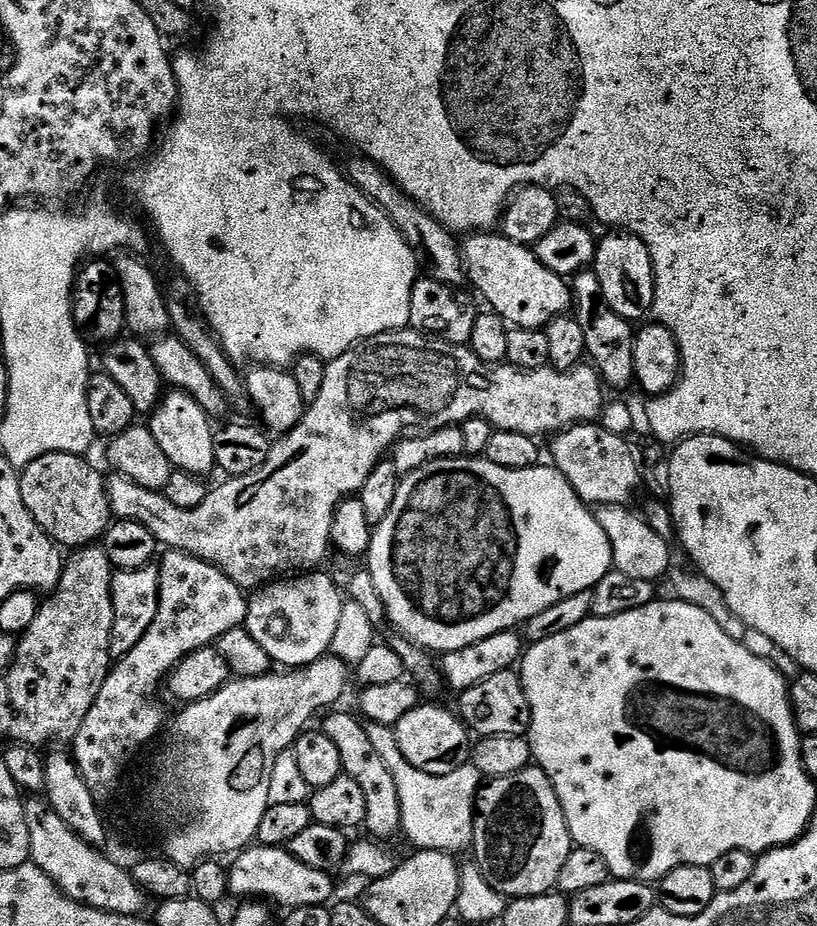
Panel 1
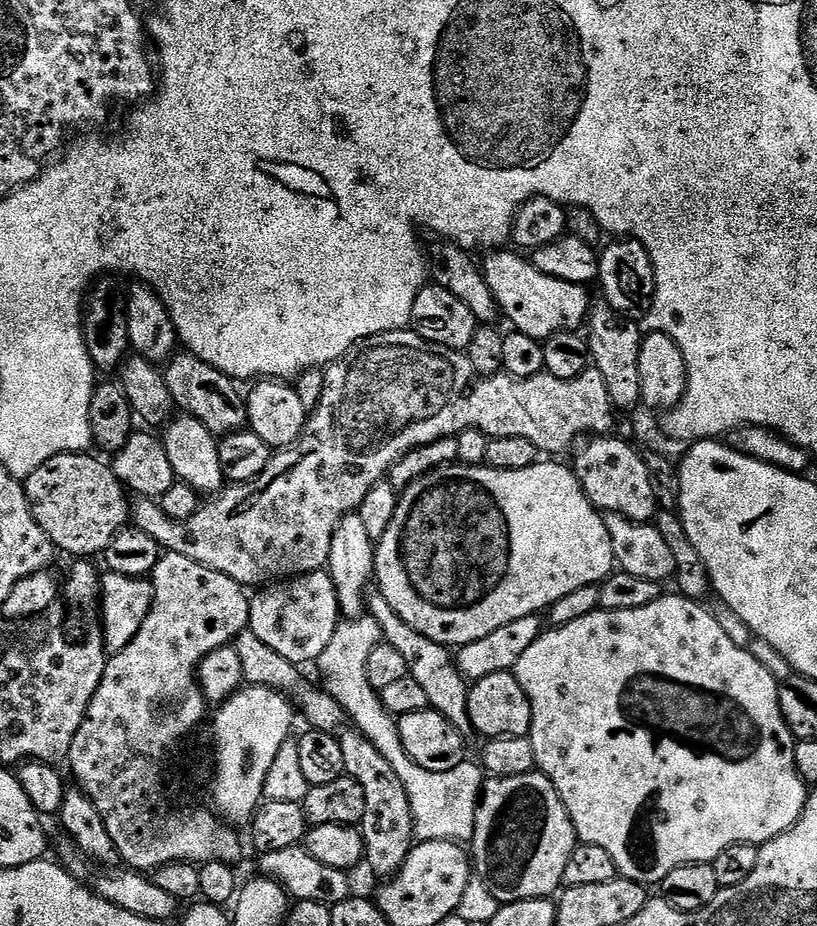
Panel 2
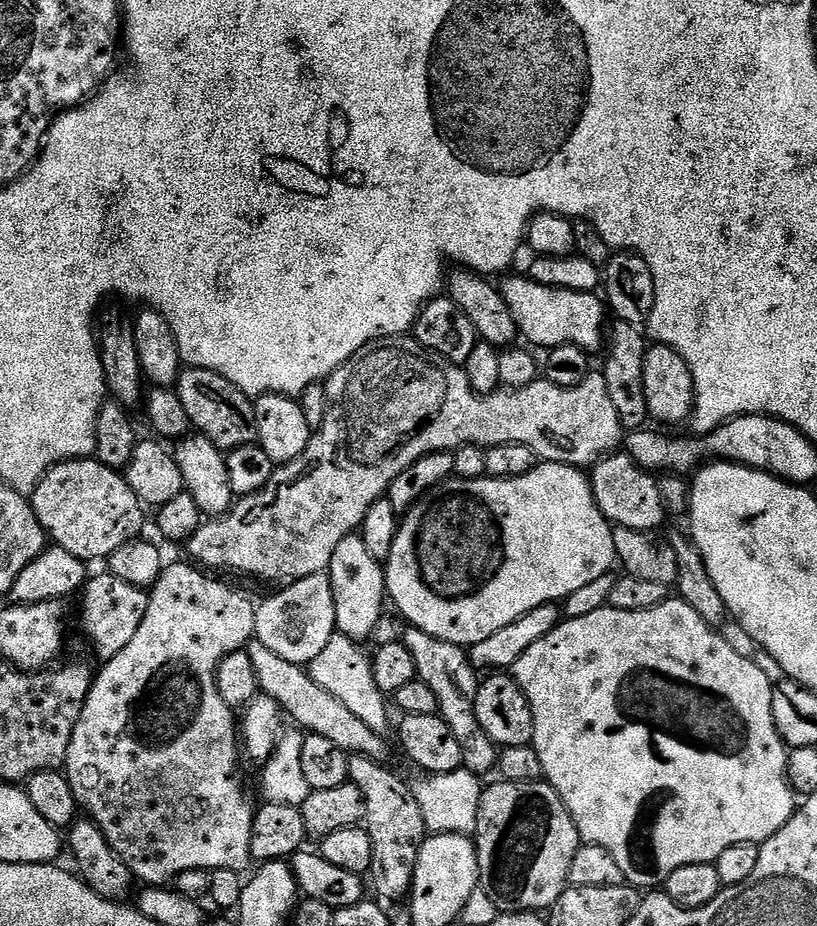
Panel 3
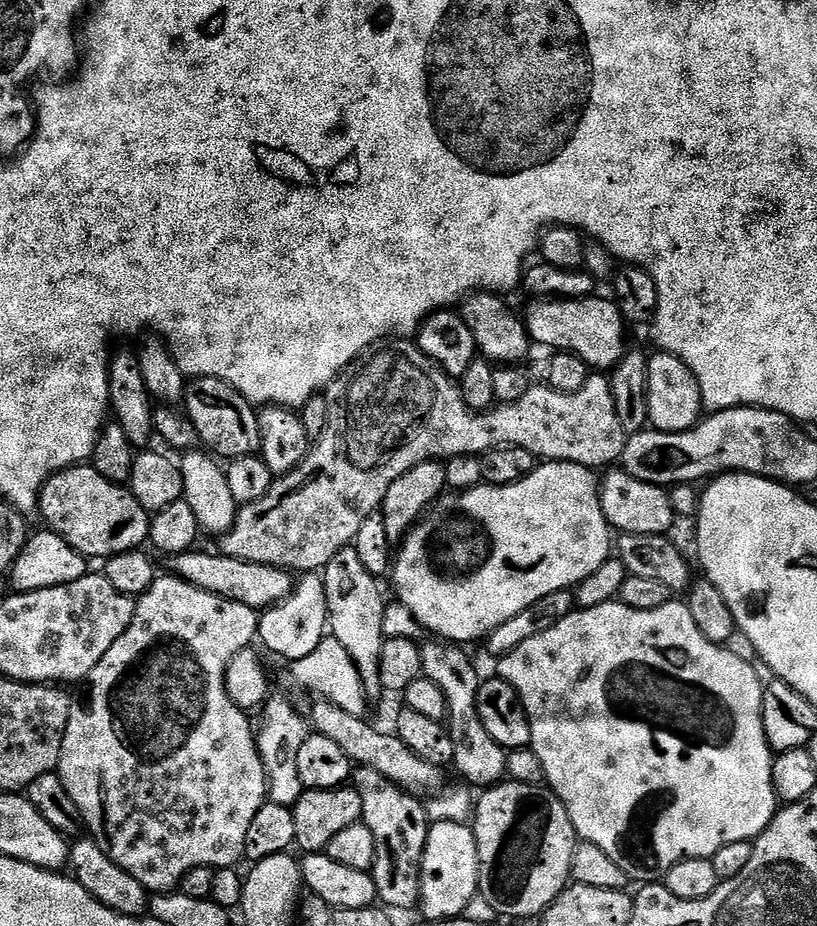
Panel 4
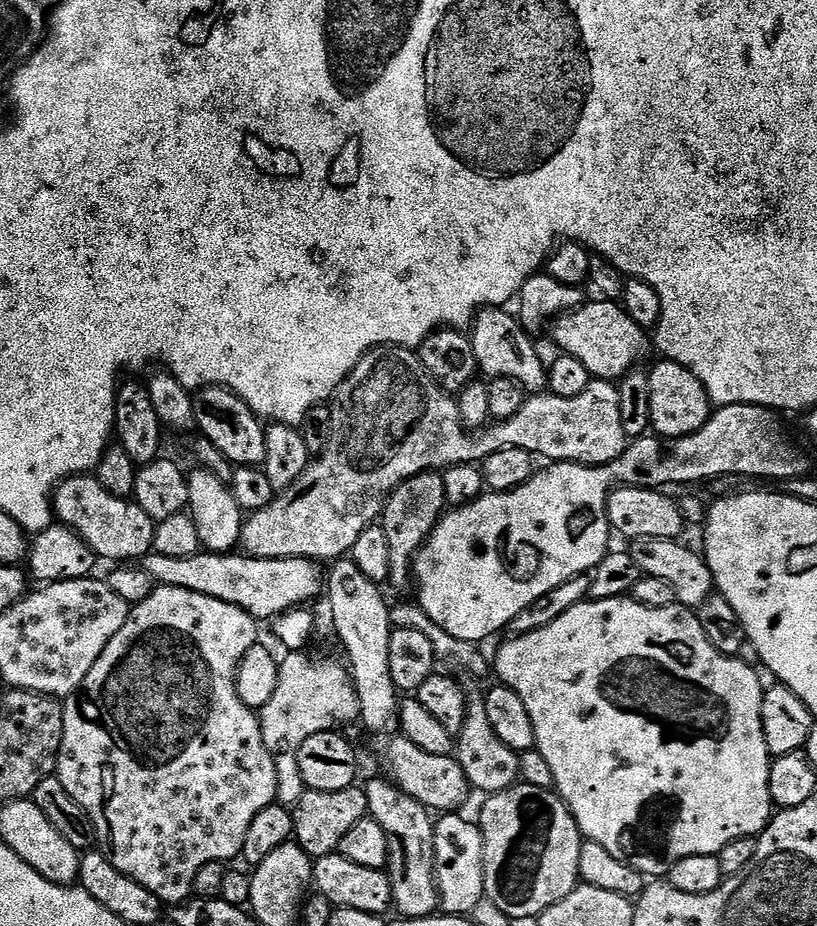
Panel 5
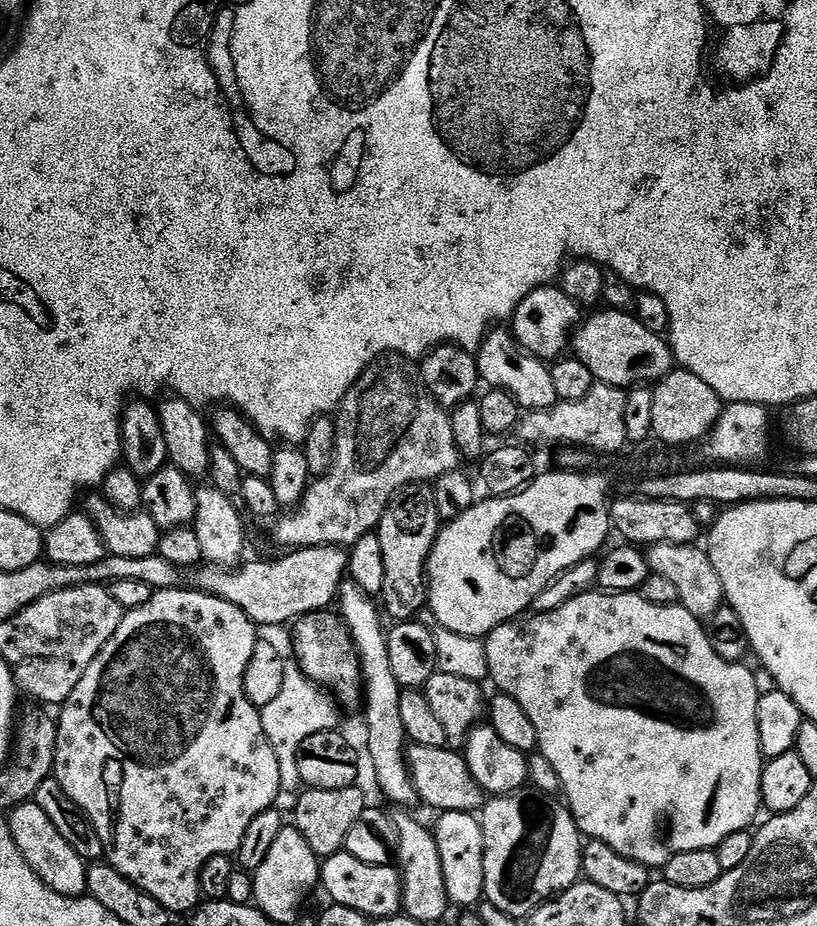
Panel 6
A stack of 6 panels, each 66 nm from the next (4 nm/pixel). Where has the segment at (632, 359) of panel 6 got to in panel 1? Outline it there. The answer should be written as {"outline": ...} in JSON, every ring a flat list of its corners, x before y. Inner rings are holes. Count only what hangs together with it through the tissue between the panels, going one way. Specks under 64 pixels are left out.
{"outline":[[491,231,478,232,463,241,464,271,467,283,473,284,480,291,479,299,485,300,487,307,504,319,504,323,514,328,547,328,550,321,563,316,573,307,572,289,569,281,563,276,554,274,554,270,546,270,542,262,538,262,535,251,527,244,510,242,502,234]]}

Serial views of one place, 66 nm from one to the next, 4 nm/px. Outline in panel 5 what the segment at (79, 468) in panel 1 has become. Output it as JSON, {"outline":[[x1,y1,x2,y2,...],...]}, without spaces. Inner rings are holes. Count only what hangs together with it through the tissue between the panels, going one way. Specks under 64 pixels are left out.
{"outline":[[95,475,70,476,61,484,57,484,54,489,54,516,59,523,73,528,90,546,90,550,96,552,101,561,136,562,153,551,152,543,154,542,157,521,152,520,150,514,146,514,146,510,142,510,142,506,138,506,131,499,110,494,102,486,102,482,96,480]]}

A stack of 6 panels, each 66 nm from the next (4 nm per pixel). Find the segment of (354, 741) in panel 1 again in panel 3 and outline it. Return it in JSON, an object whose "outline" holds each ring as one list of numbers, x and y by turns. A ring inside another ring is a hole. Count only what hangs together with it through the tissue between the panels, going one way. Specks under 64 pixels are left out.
{"outline":[[349,755,348,778,351,784,362,790,366,802,366,814,362,827,370,834,374,846,374,858,370,879,384,896,407,897,412,890,412,879,418,862,420,847,429,835,426,818,422,818,422,806,414,798,409,781,388,769,387,763,365,756]]}

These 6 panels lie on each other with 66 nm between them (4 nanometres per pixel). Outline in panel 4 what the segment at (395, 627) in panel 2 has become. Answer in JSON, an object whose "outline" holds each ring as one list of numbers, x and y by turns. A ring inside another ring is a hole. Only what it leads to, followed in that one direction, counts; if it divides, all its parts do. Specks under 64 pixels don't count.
{"outline":[[436,642,440,644,424,644,420,649,423,656,423,675,444,691,446,708,449,713,461,716,464,721,454,728,456,737,456,758,454,768,460,771,460,776,469,785,477,784,477,789,483,790,491,785,501,783,508,776,508,752,501,744,486,732,486,726,480,721,477,712,478,694,482,676,476,673,472,660,463,647,452,642]]}

